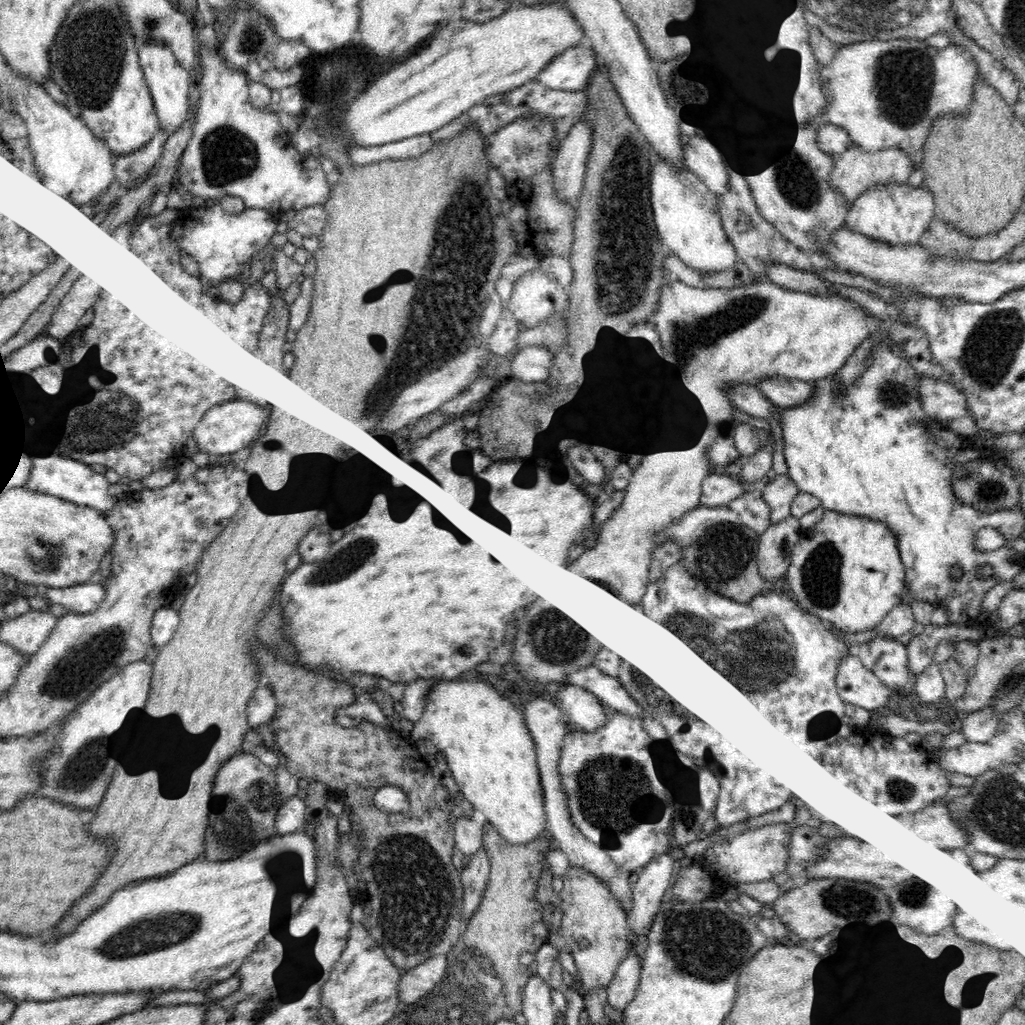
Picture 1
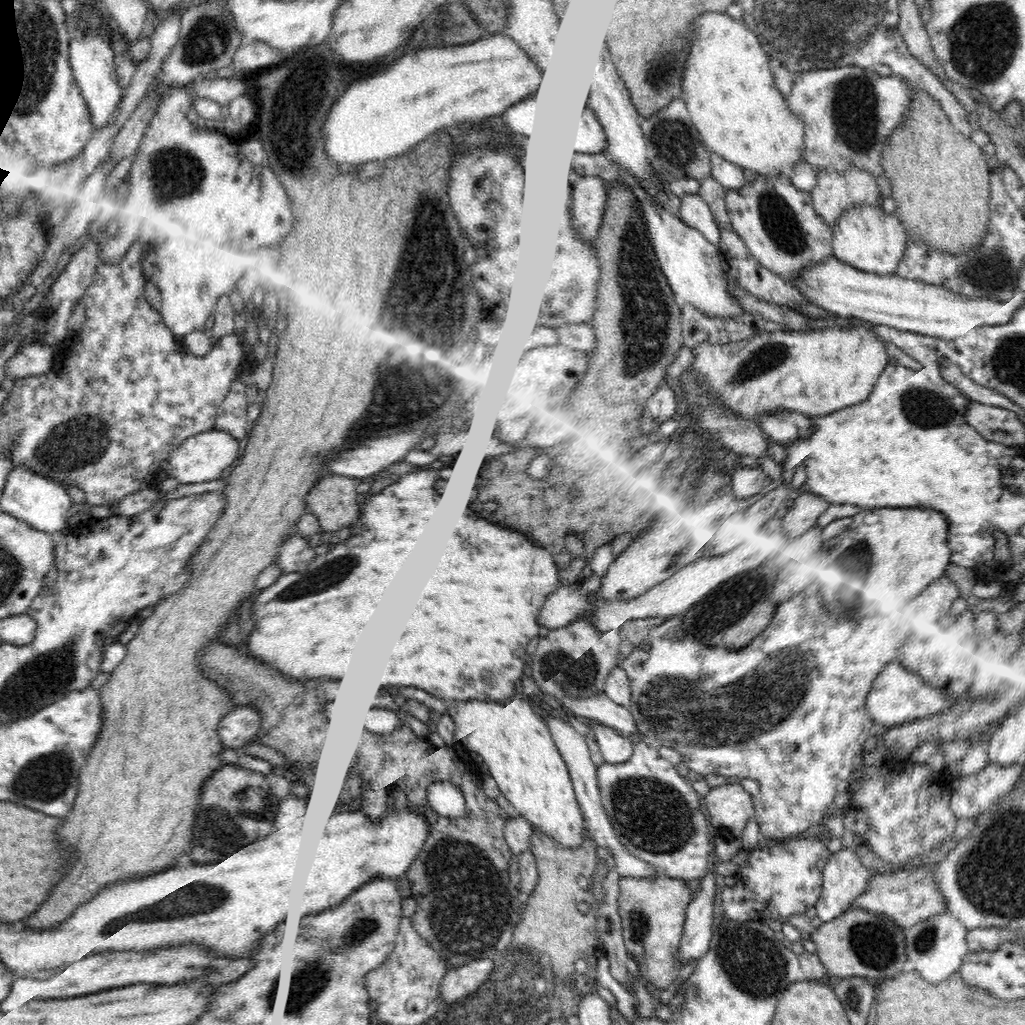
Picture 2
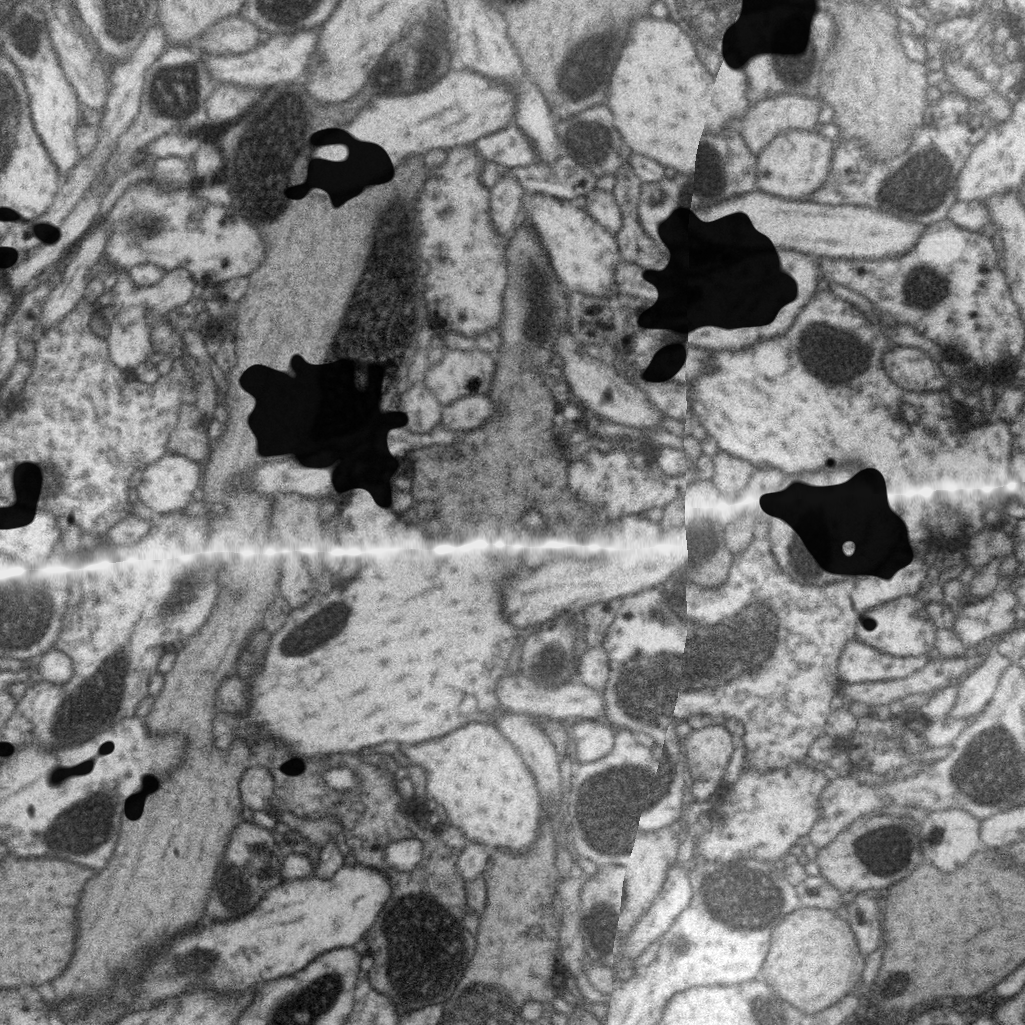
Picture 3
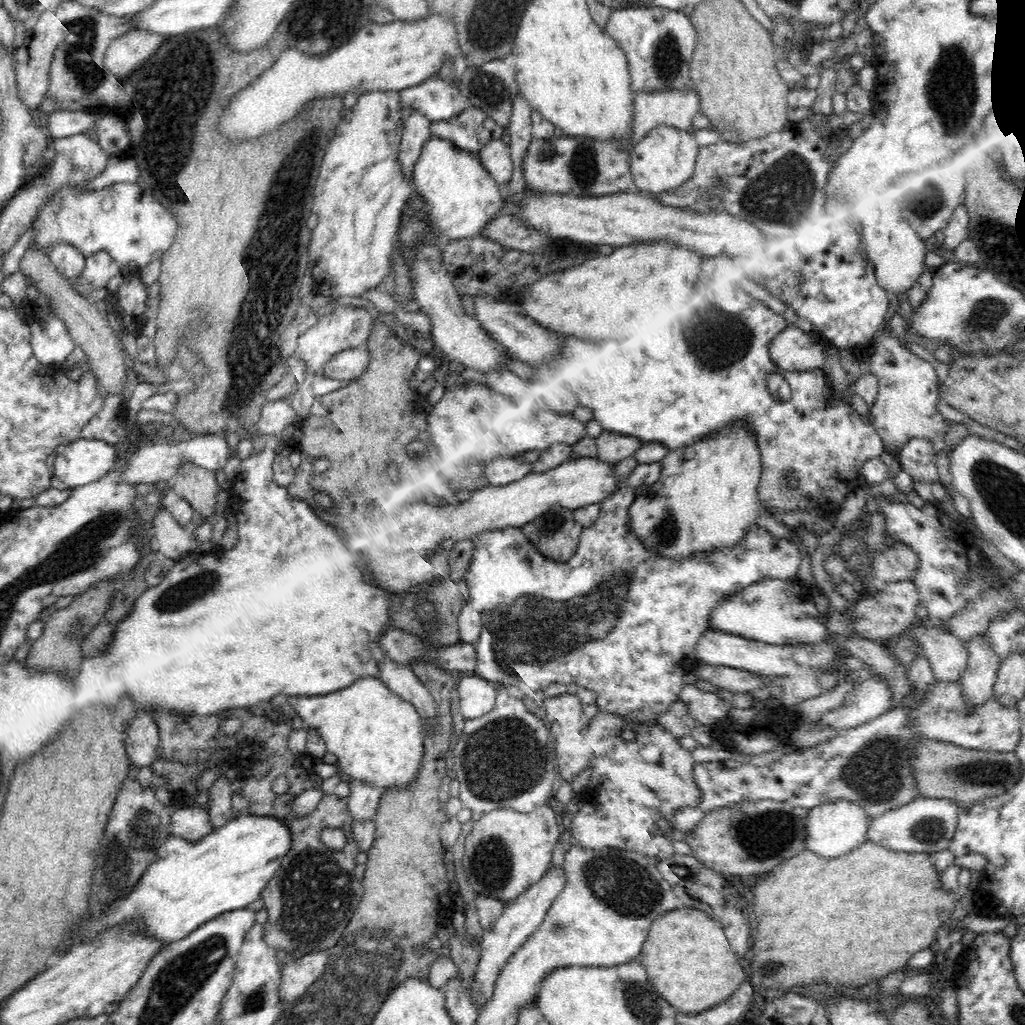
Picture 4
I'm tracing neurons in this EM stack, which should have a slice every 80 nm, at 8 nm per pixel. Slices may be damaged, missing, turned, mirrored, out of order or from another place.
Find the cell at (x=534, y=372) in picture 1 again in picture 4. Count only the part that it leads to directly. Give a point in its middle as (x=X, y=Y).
(x=348, y=365)

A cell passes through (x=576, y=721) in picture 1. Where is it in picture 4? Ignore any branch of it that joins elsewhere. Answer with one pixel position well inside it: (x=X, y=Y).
(x=476, y=698)

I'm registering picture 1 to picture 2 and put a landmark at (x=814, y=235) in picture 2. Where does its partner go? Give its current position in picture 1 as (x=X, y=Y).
(x=829, y=193)

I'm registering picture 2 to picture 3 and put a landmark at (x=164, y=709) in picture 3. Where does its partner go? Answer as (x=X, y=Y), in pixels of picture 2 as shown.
(x=126, y=677)

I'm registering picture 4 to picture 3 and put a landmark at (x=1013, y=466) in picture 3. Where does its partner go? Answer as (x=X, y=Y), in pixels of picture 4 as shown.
(x=886, y=443)

